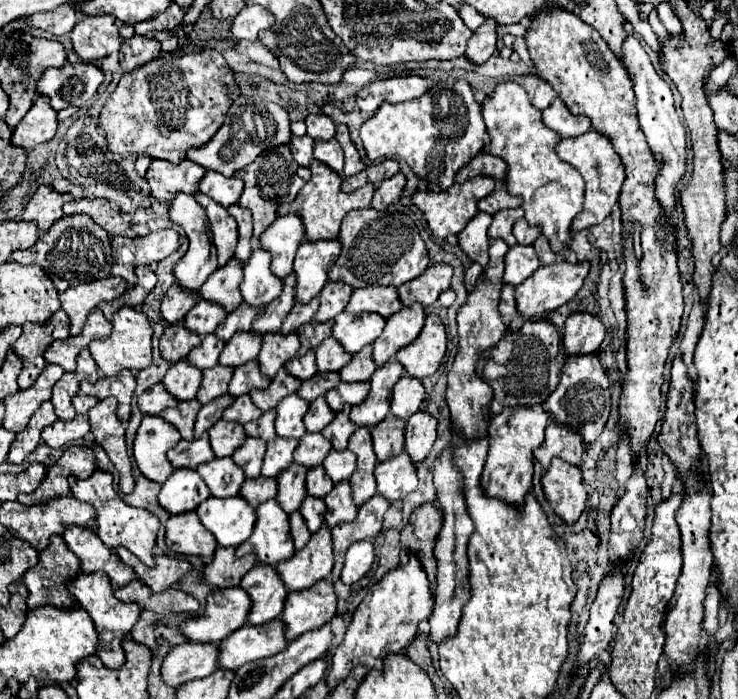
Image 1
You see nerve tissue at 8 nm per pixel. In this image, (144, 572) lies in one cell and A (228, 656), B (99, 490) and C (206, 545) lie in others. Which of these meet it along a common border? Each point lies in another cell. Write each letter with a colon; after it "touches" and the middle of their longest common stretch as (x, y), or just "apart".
A: apart
B: touches (149, 565)
C: touches (177, 555)

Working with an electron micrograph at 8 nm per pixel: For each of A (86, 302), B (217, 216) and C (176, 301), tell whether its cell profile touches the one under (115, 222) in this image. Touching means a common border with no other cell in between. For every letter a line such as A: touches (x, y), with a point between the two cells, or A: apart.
A: apart
B: apart
C: apart

